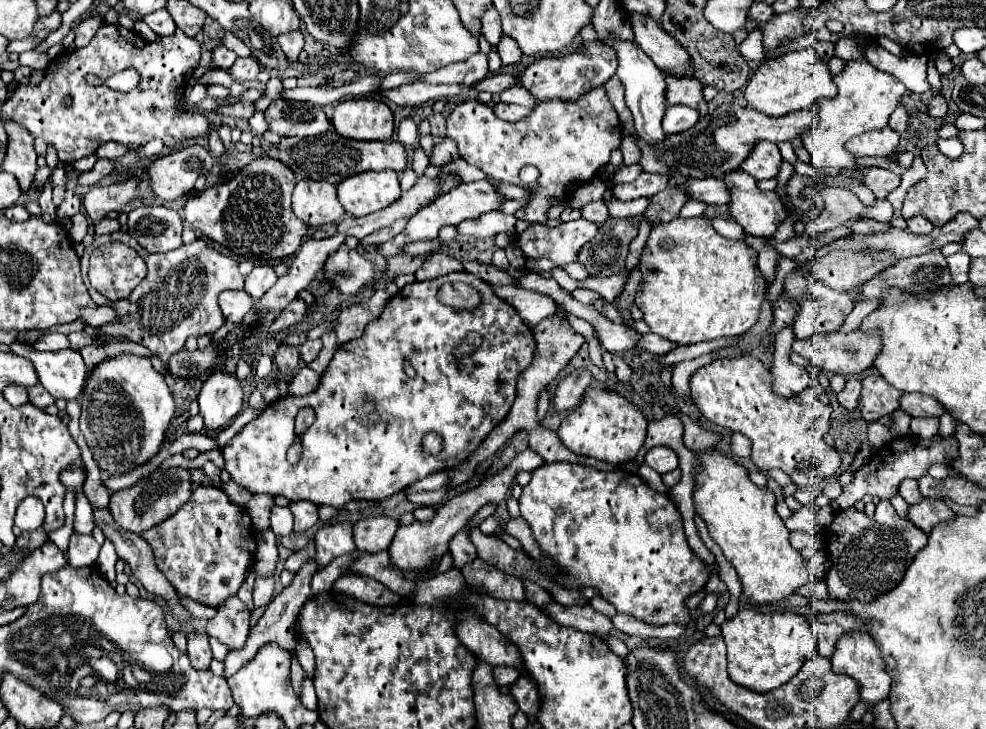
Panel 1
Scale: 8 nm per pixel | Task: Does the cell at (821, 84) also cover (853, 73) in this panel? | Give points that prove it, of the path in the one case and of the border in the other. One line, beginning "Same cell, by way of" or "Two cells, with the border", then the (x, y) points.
Two cells, with the border (811, 108), (816, 104), (816, 102), (818, 102), (822, 98), (833, 98), (834, 96), (836, 96), (837, 86), (836, 83), (833, 81), (833, 77)

